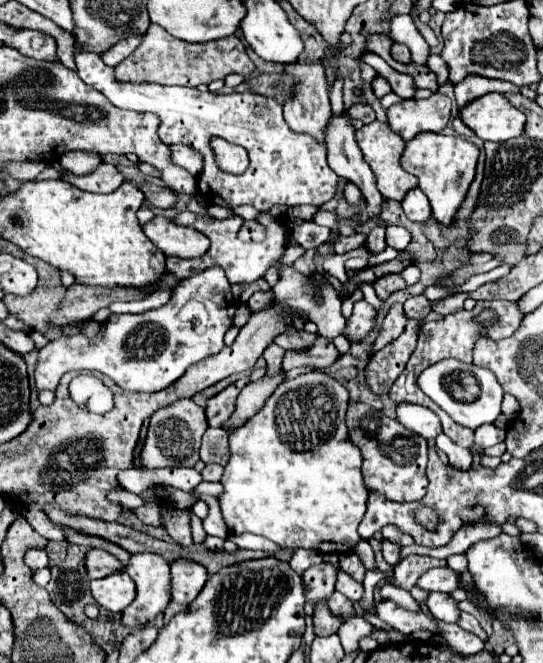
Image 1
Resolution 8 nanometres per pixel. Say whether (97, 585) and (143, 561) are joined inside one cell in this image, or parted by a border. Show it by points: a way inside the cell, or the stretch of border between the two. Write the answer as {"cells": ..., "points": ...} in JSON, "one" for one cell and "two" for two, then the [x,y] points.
{"cells":"two","points":[[120,616],[126,608],[130,607],[137,594],[135,582],[130,578],[125,569]]}

